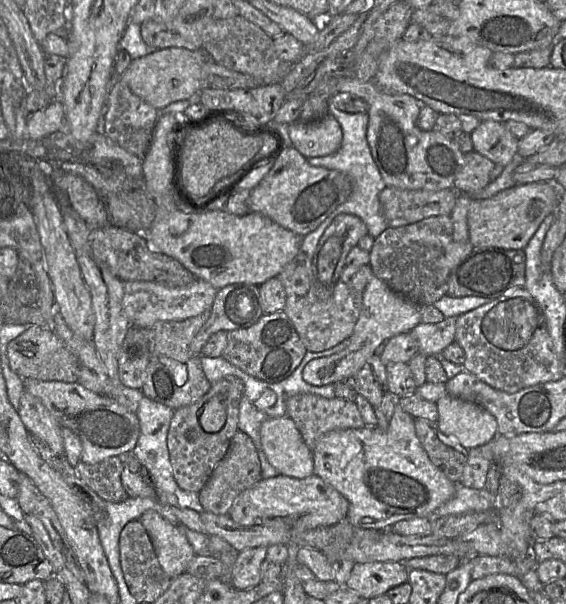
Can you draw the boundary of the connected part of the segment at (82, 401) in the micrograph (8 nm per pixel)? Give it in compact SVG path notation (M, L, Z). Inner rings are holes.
M24 379L25 389L37 397L61 427L70 429L80 440L80 461L96 464L109 457L131 454L140 435L140 423L136 413L115 399L94 393L82 385L62 381Z

